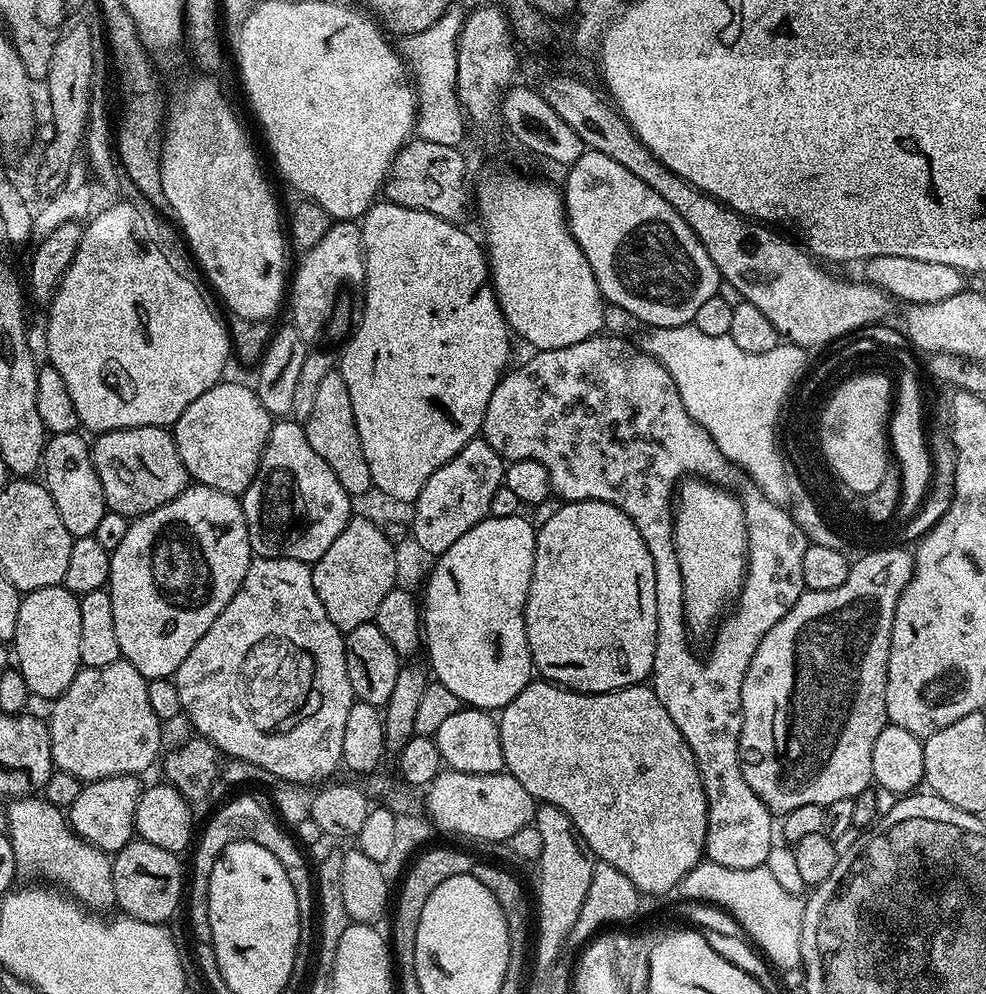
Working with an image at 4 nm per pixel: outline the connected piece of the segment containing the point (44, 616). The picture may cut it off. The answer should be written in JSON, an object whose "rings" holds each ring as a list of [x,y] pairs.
{"rings":[[[57,586],[34,590],[21,599],[14,641],[14,664],[33,697],[55,701],[70,686],[70,682],[74,682],[82,667],[78,654],[81,638],[82,614],[75,592]]]}

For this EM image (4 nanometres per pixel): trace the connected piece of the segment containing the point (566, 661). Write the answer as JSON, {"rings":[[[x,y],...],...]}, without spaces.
{"rings":[[[574,500],[561,503],[558,514],[553,514],[550,522],[539,525],[536,534],[534,570],[526,598],[524,621],[533,669],[550,683],[559,684],[561,688],[571,688],[574,692],[586,693],[613,692],[619,688],[628,688],[631,684],[645,683],[651,677],[654,666],[654,650],[658,634],[658,602],[654,594],[654,558],[650,558],[650,550],[646,550],[646,542],[642,542],[642,534],[638,534],[638,526],[634,526],[631,518],[622,514],[622,510],[601,500]]]}

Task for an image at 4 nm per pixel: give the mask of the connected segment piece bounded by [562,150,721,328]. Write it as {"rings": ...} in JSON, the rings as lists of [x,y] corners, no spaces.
{"rings":[[[585,150],[582,158],[571,164],[567,172],[568,177],[562,183],[564,215],[568,218],[572,237],[578,246],[582,246],[582,254],[586,254],[590,270],[594,270],[594,278],[605,301],[611,307],[613,304],[629,312],[644,326],[673,328],[692,323],[702,302],[716,295],[721,282],[720,272],[674,206],[670,206],[666,198],[654,194],[642,178],[634,178],[626,166],[614,162],[614,158],[606,158],[606,154]]]}

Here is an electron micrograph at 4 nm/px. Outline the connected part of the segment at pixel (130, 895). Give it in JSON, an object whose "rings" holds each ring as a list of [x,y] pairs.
{"rings":[[[139,838],[122,846],[122,850],[111,857],[115,907],[135,920],[167,925],[176,907],[179,904],[181,907],[186,892],[186,868],[180,865],[180,859],[177,853],[162,850],[162,846],[154,846],[154,842]]]}

